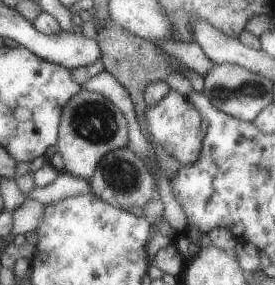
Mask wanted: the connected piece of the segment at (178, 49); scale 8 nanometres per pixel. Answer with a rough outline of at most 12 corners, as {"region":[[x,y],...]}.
{"region":[[196,42],[154,44],[202,77],[214,66]]}

